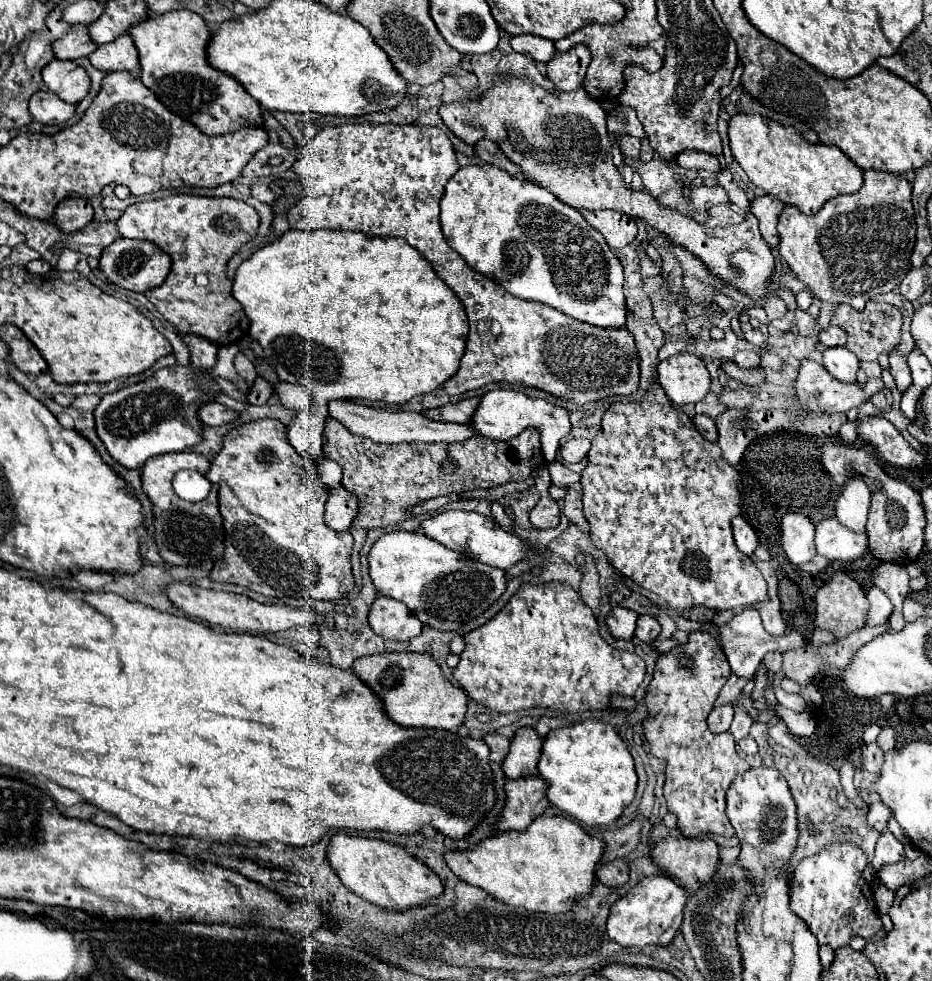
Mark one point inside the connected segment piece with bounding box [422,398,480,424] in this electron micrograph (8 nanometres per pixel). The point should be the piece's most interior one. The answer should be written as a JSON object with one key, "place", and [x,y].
{"place":[461,411]}

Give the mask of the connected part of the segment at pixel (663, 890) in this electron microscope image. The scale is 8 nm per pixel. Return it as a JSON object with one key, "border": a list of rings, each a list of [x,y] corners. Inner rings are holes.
{"border":[[[652,876],[636,884],[626,896],[612,904],[606,930],[610,940],[618,942],[624,948],[646,948],[646,946],[664,946],[676,936],[682,922],[682,908],[686,904],[684,888],[674,880]]]}

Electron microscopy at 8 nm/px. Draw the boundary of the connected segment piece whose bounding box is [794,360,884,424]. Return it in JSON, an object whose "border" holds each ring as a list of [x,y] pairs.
{"border":[[[802,360],[800,362],[800,370],[798,370],[798,378],[796,378],[796,384],[794,384],[794,390],[796,390],[794,396],[800,402],[800,410],[802,410],[802,414],[794,414],[796,416],[796,424],[804,422],[804,414],[818,416],[818,414],[840,414],[840,412],[846,412],[846,410],[850,410],[854,406],[860,406],[864,400],[868,400],[872,394],[880,392],[882,388],[884,388],[884,382],[878,380],[878,378],[876,380],[870,378],[864,388],[858,386],[858,382],[854,382],[854,384],[840,382],[834,376],[830,376],[826,372],[826,368],[822,368],[814,360]]]}

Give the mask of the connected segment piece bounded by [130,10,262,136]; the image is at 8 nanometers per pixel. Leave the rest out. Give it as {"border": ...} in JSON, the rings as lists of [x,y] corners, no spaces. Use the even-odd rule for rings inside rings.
{"border":[[[172,10],[130,28],[130,36],[140,56],[140,80],[150,88],[158,100],[198,126],[202,132],[216,136],[234,132],[246,124],[262,126],[262,108],[246,90],[224,72],[216,72],[206,62],[206,40],[210,30],[206,22],[192,10]]]}

